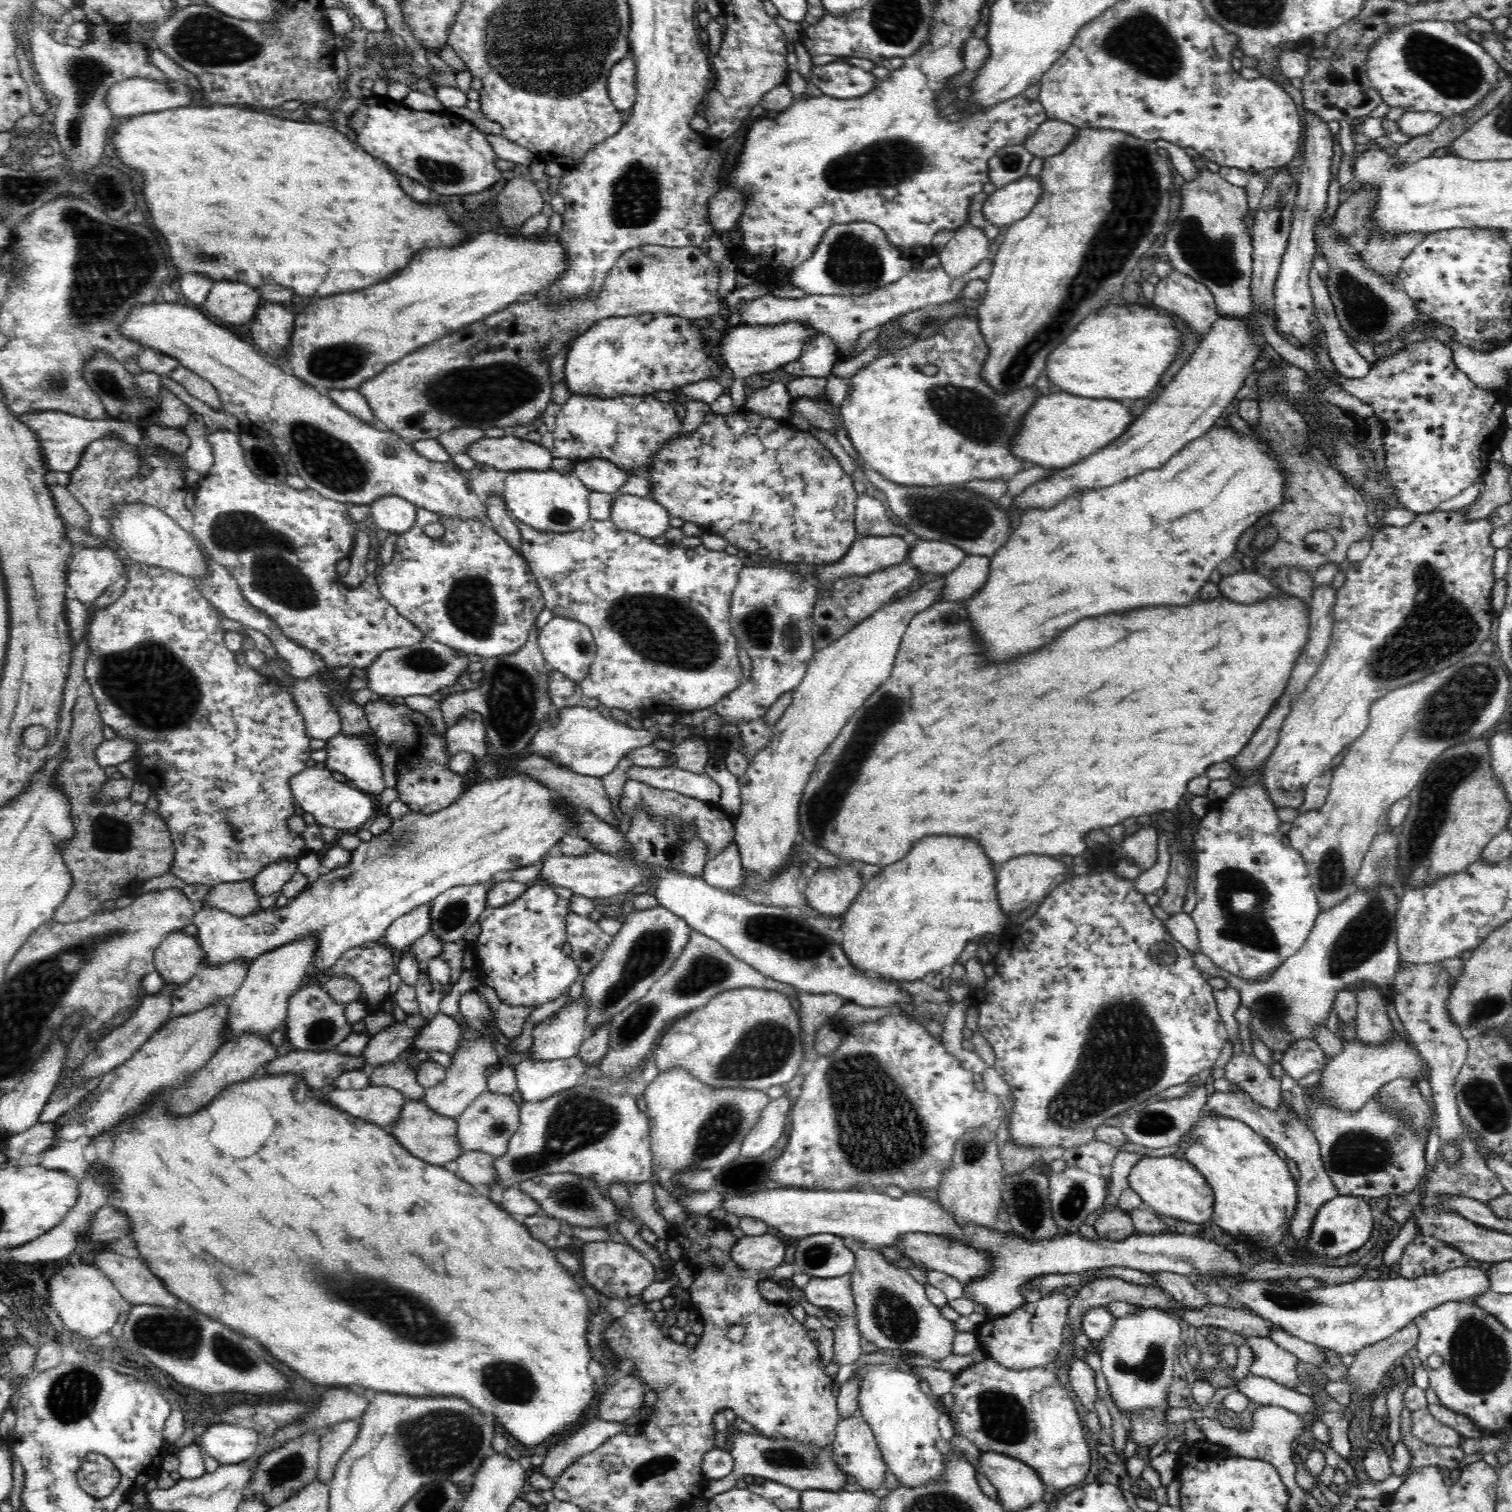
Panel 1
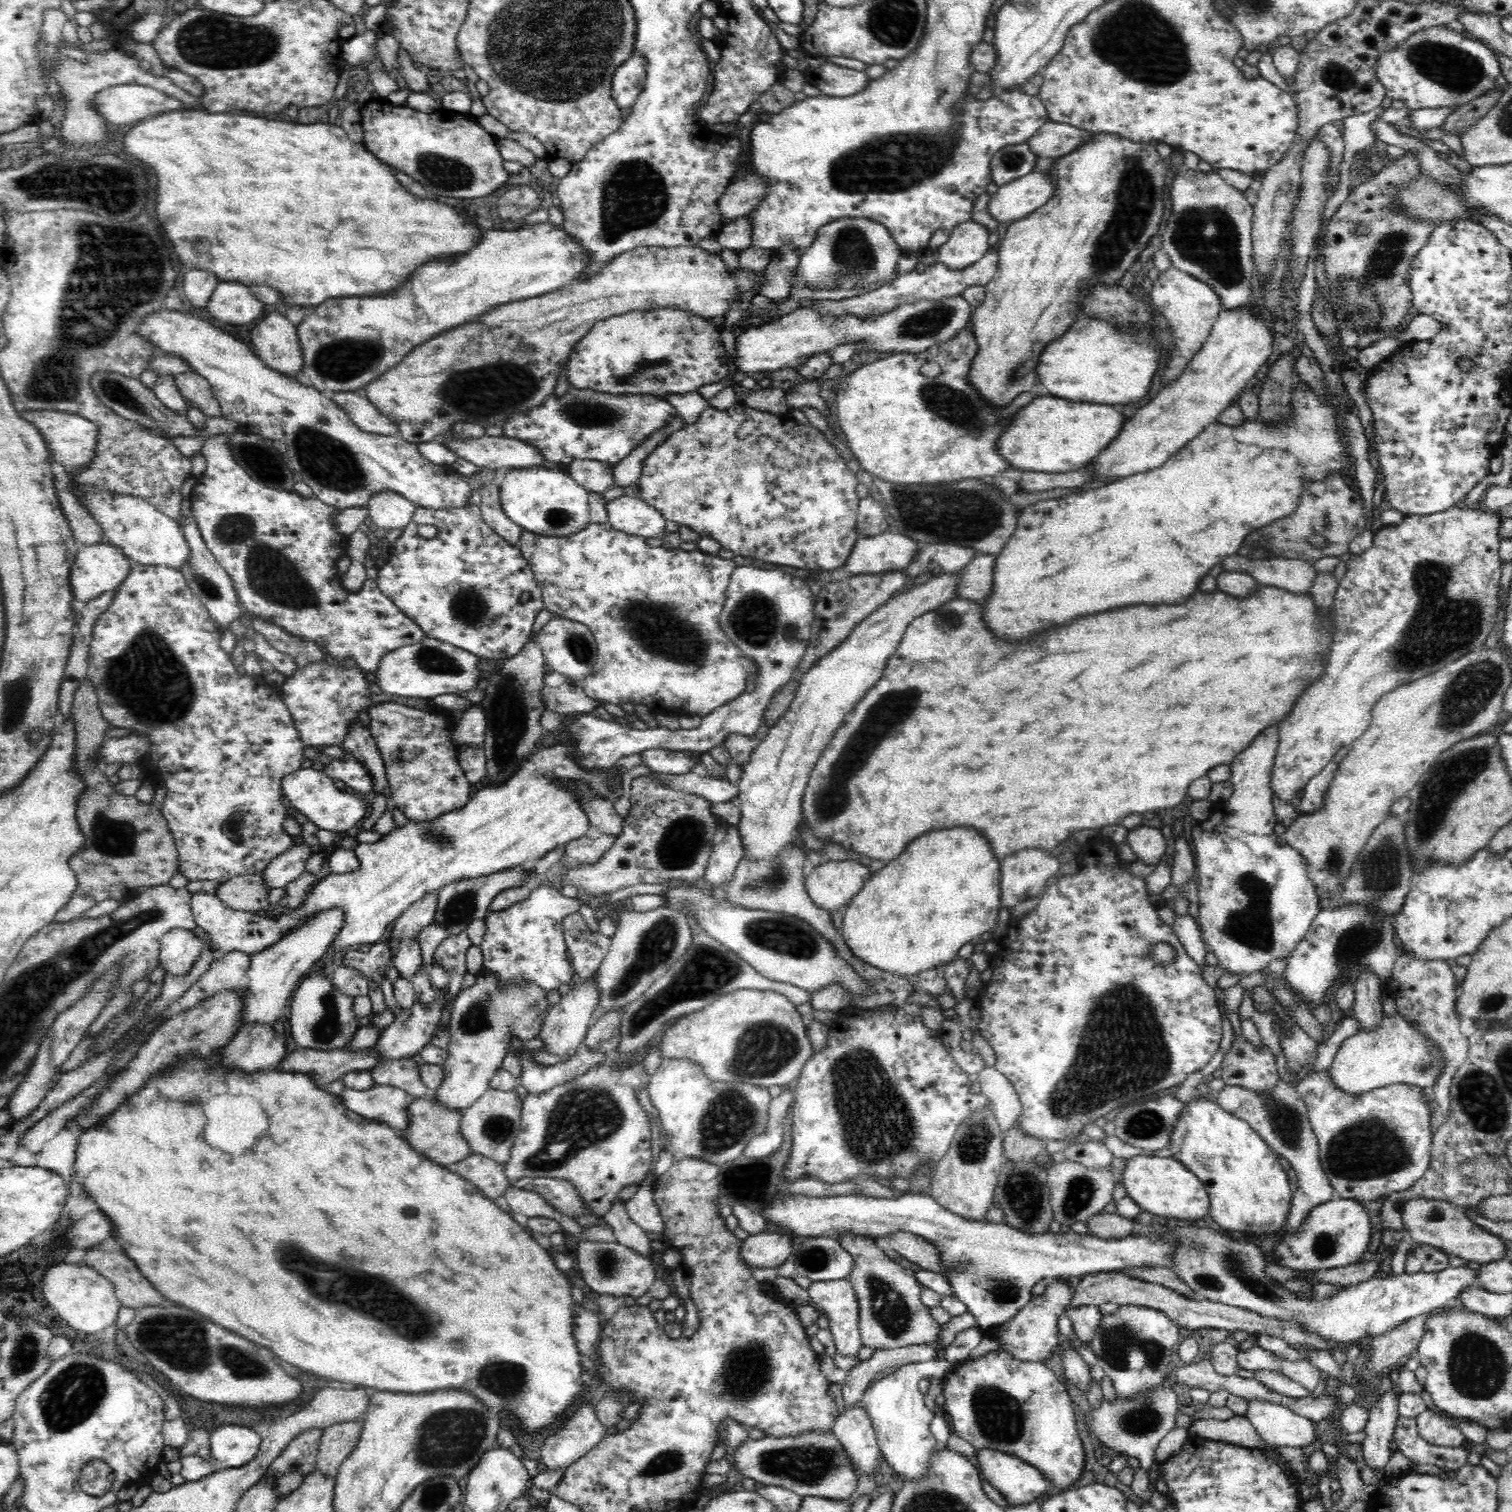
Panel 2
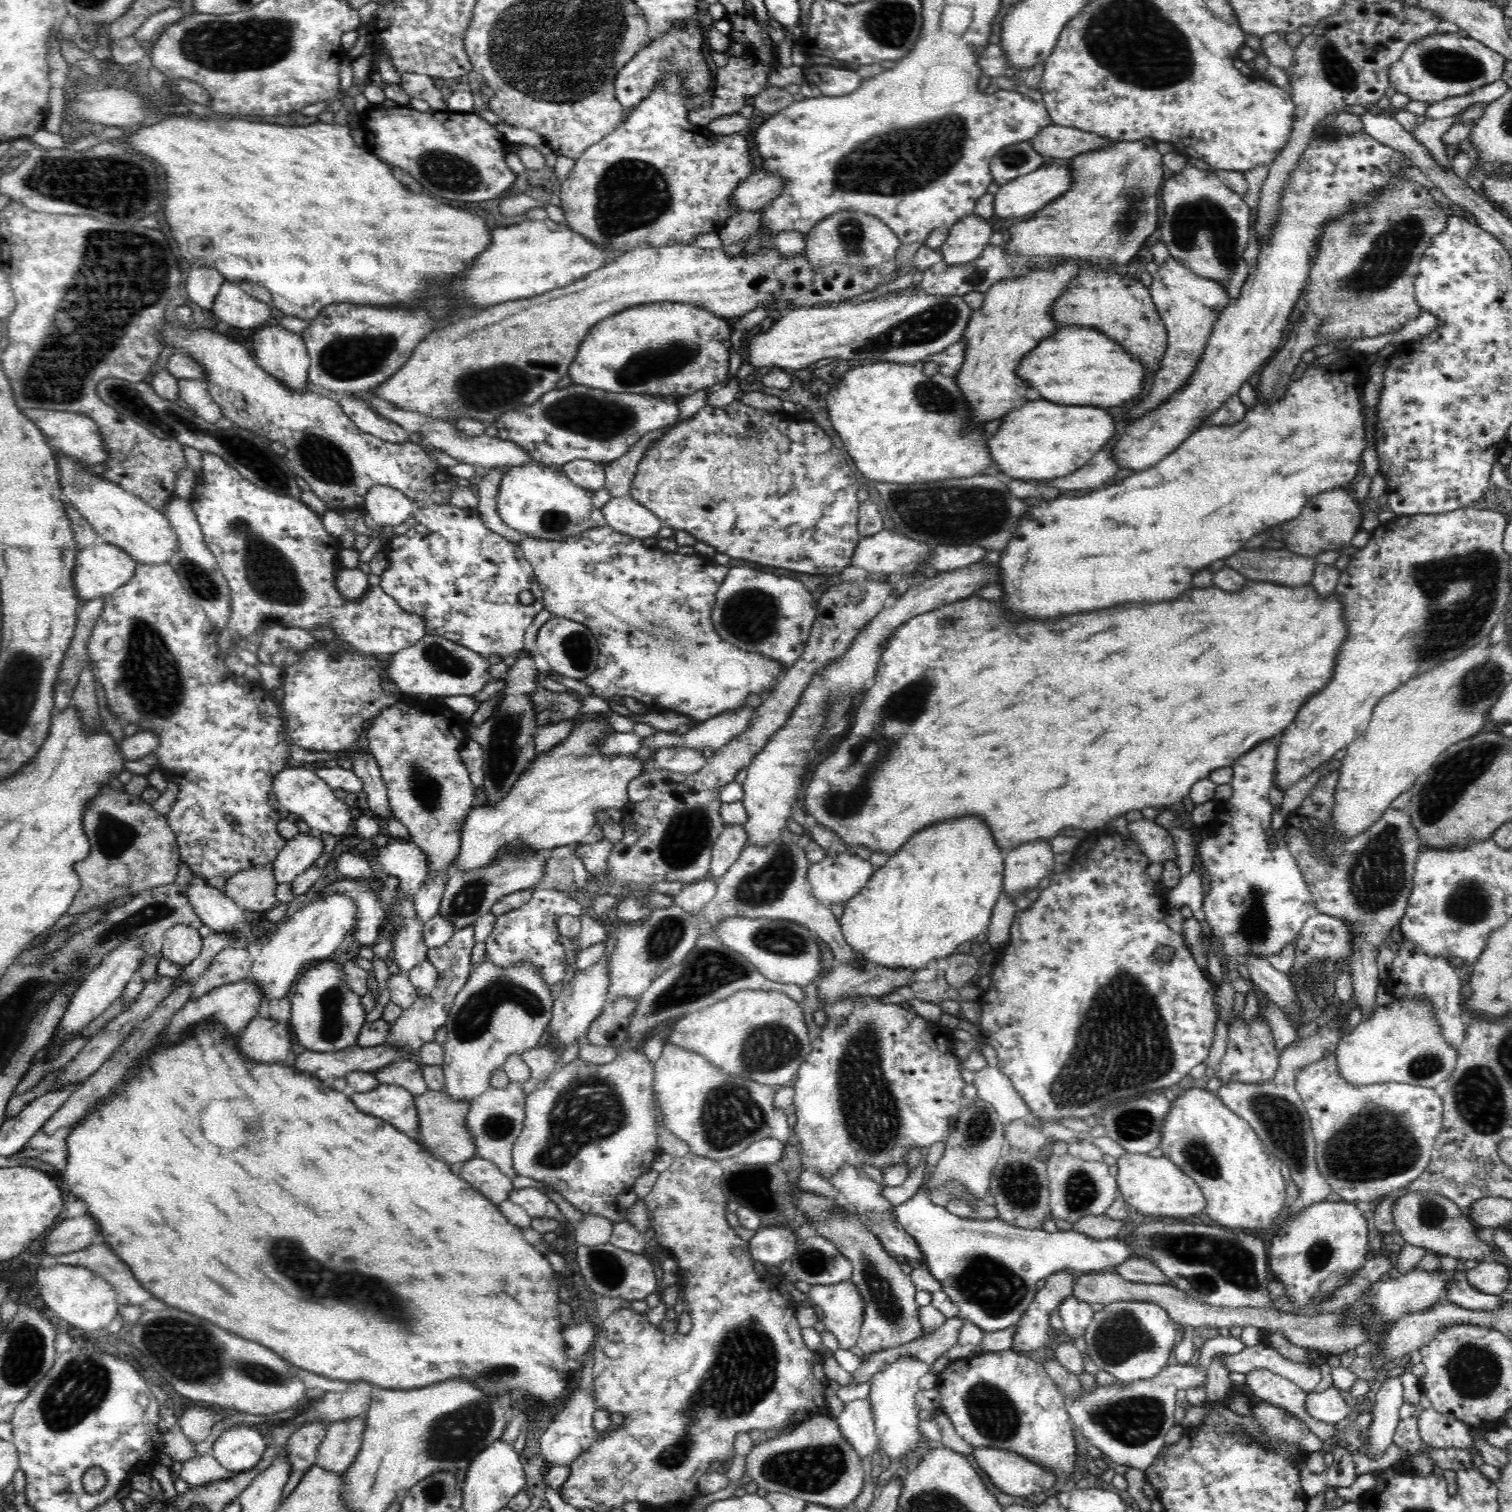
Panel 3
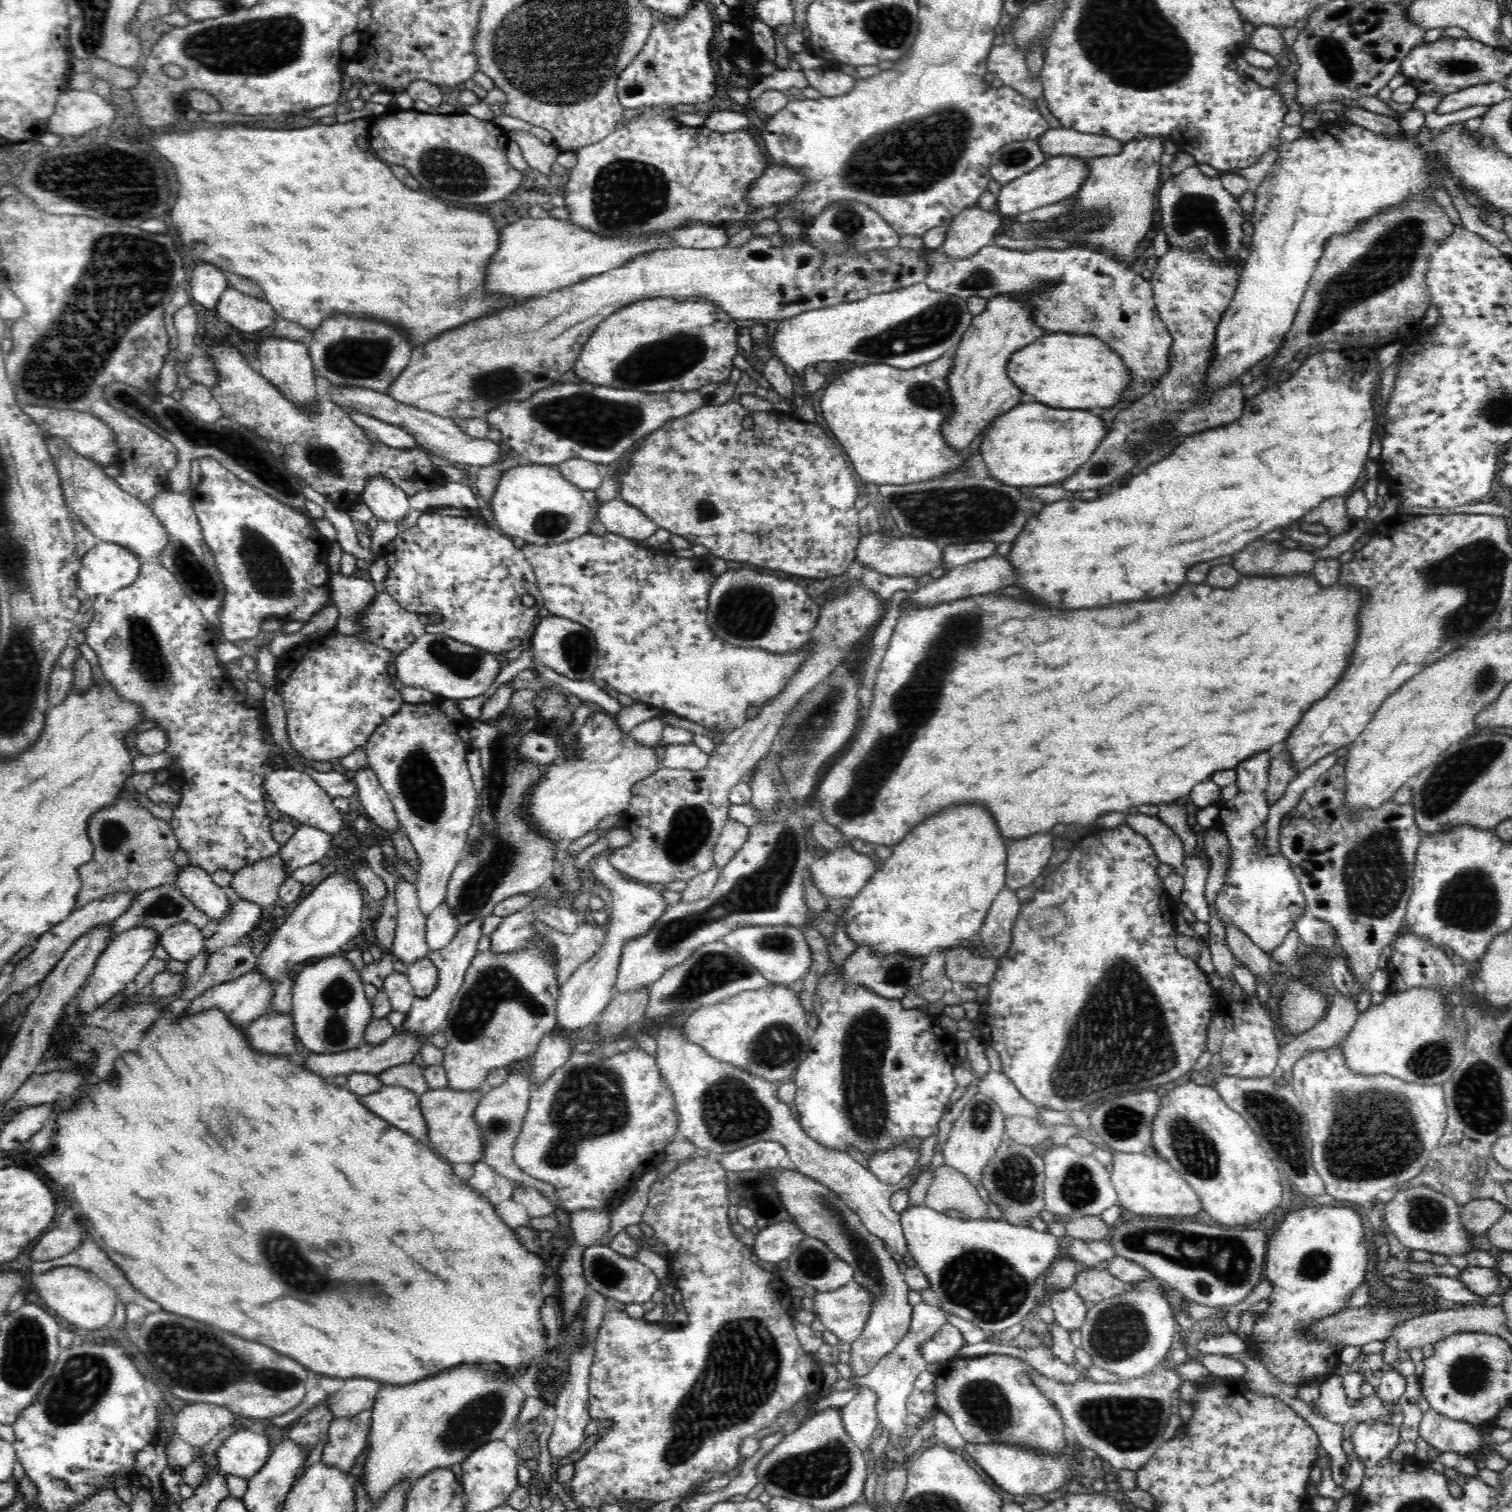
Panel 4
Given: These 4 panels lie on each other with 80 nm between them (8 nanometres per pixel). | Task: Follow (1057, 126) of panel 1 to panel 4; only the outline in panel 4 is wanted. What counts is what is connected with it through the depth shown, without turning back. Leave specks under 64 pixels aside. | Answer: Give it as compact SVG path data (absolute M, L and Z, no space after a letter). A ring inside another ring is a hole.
M1066 127L1049 128L1038 135L1037 143L1044 154L1052 154L1053 157L1079 156L1084 159L1118 154L1124 146L1124 142L1116 138Z

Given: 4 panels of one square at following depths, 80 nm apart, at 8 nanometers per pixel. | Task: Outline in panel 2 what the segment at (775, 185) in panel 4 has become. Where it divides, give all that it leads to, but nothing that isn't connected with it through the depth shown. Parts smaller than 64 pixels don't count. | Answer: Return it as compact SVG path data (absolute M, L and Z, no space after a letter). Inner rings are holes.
M746 176L730 184L716 201L723 224L745 216L760 204L767 193L767 180L761 176Z

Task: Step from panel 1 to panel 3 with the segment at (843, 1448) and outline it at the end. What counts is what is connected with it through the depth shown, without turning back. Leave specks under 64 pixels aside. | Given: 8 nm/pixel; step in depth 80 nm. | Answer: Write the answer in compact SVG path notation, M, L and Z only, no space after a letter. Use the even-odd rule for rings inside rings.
M867 1398L847 1403L835 1422L843 1437L861 1458L872 1456L879 1448L875 1420Z

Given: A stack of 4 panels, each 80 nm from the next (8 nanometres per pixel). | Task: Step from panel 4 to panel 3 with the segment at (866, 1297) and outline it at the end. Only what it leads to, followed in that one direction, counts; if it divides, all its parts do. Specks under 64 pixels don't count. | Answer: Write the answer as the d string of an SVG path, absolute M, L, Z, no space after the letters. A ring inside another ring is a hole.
M850 1281L838 1284L814 1284L807 1294L806 1305L813 1308L820 1315L820 1321L826 1325L825 1330L830 1331L837 1338L839 1348L848 1350L856 1346L862 1322L864 1322L864 1301L856 1286Z

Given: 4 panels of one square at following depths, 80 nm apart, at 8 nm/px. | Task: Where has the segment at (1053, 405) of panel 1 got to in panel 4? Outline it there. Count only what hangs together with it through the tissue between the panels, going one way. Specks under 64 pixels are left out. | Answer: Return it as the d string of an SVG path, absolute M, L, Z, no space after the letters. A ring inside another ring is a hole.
M1038 401L1021 404L990 424L979 446L989 476L1006 485L1022 488L1060 483L1090 460L1108 432L1098 410L1056 410Z

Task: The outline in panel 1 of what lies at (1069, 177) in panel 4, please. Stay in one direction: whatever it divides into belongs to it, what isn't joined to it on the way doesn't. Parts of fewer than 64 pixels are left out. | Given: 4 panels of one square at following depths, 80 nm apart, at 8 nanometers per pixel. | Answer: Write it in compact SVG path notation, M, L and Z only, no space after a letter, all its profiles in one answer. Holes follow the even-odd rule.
M1028 175L997 187L983 202L984 218L998 227L1010 225L1024 218L1038 204L1042 191L1038 177Z

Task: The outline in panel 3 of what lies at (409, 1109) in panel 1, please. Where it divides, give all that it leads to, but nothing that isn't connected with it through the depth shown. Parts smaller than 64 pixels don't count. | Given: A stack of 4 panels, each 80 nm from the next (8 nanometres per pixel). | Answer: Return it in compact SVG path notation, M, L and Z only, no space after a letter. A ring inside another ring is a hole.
M428 1090L415 1095L415 1107L419 1118L419 1129L414 1135L424 1149L446 1163L466 1162L477 1156L473 1134L466 1126L469 1100L454 1100L442 1090Z

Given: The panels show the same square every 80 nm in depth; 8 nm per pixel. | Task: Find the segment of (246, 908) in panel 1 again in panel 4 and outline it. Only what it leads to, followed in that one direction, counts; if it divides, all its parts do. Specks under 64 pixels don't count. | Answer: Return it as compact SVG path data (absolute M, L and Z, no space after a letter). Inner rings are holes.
M278 852L235 871L228 890L242 901L260 905L262 909L274 907L279 902L280 885L286 878L287 872Z

